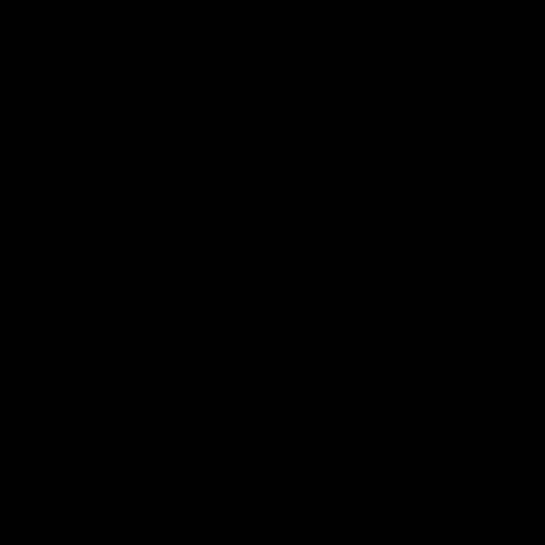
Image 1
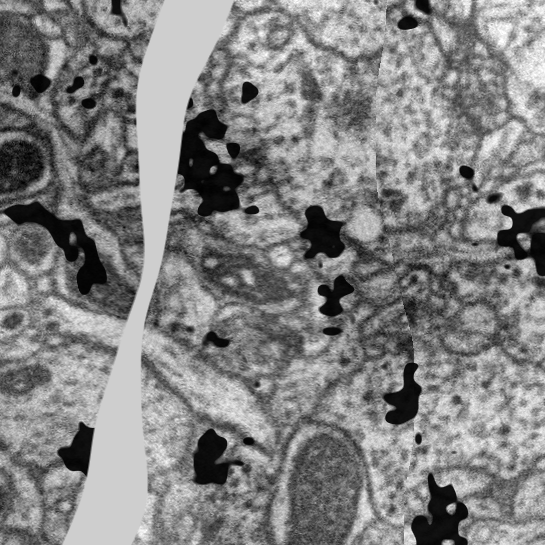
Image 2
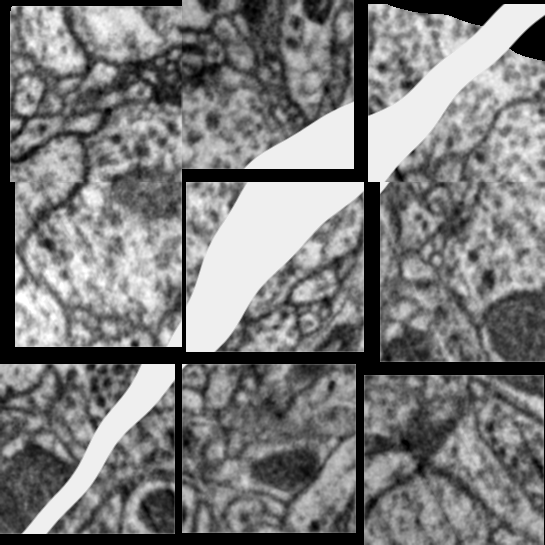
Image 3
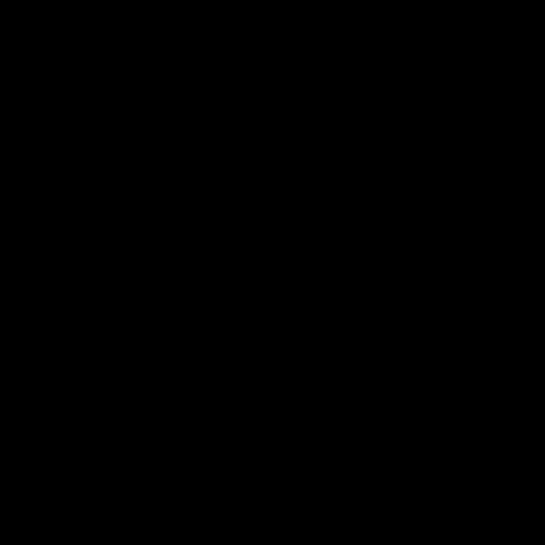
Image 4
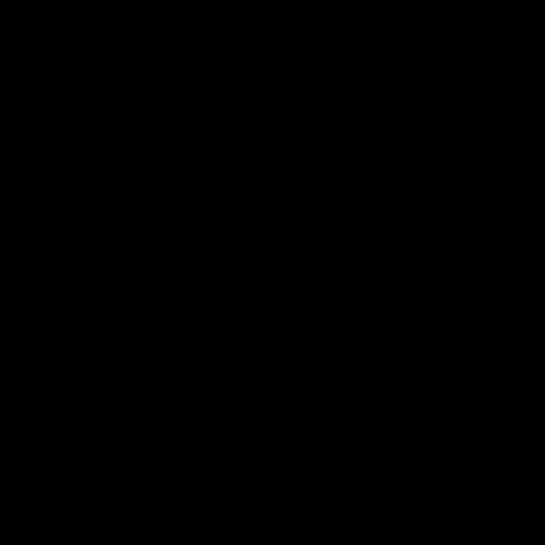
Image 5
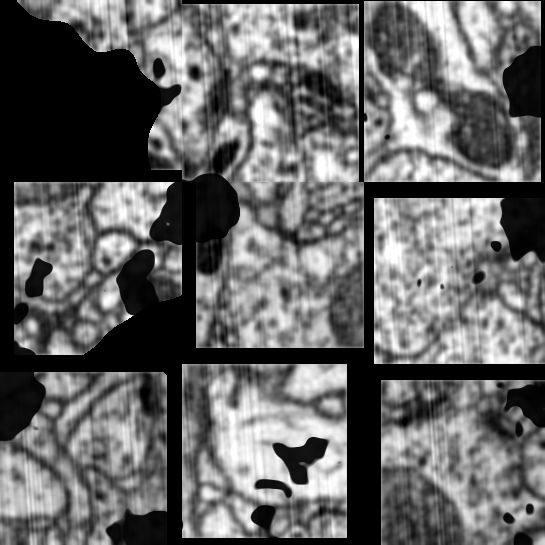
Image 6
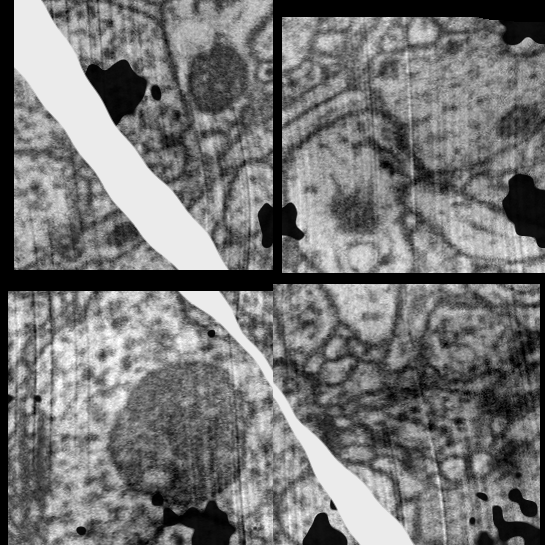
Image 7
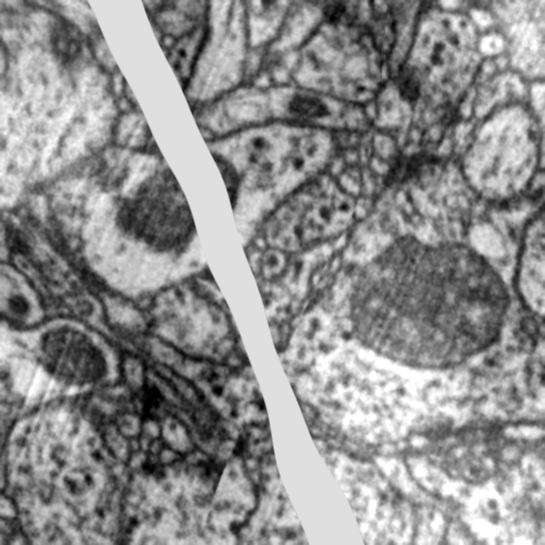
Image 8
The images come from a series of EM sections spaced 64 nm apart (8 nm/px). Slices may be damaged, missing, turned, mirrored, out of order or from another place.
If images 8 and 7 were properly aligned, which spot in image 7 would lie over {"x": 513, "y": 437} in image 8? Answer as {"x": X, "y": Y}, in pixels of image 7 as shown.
{"x": 25, "y": 521}

